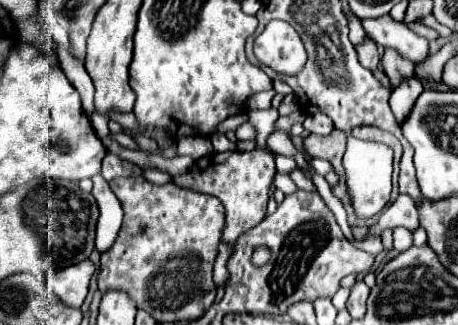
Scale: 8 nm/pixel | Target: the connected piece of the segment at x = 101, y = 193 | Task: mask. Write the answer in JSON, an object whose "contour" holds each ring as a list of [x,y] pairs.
{"contour":[[[92,177],[92,183],[94,183],[92,195],[100,209],[100,217],[98,217],[98,225],[96,225],[96,249],[100,253],[104,253],[106,249],[112,247],[112,241],[116,239],[116,235],[120,231],[124,213],[122,213],[120,201],[114,197],[114,193],[110,191],[104,177]]]}

